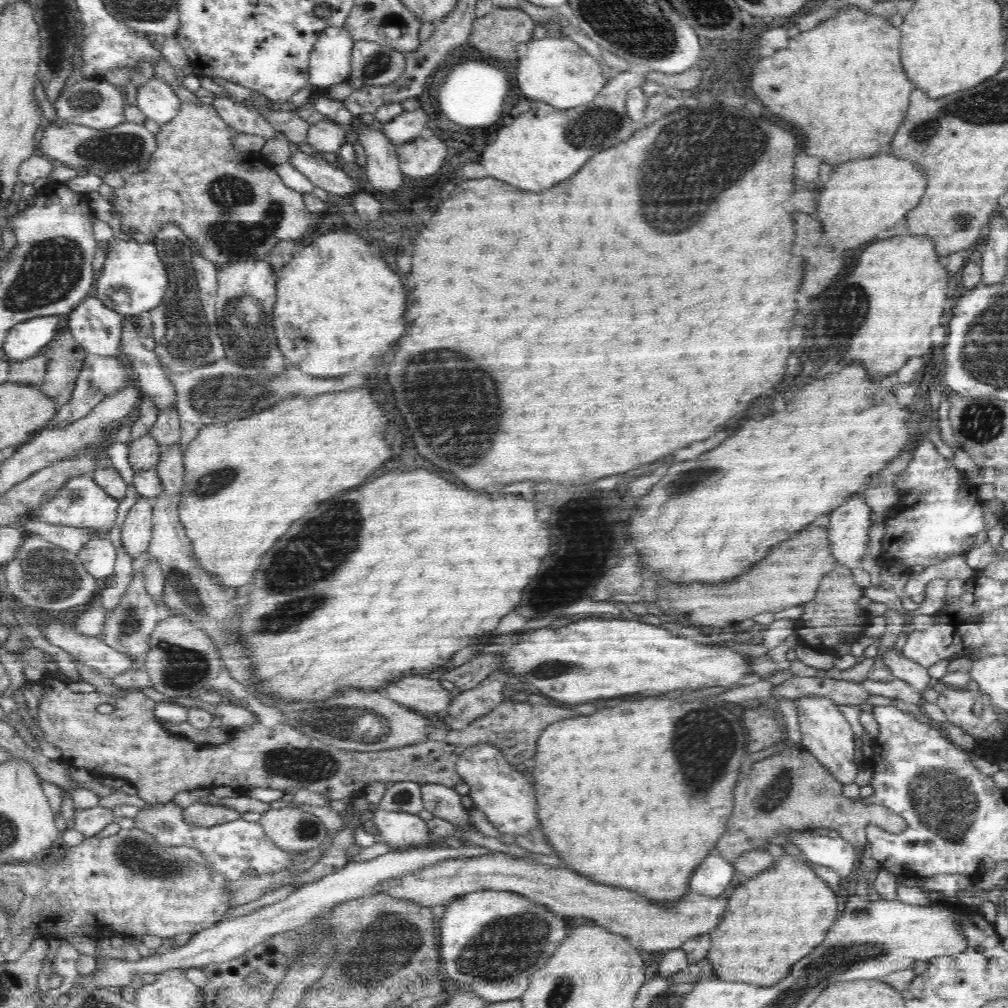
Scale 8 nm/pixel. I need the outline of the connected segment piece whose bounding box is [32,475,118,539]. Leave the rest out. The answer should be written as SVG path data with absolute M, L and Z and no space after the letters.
M83 475L70 478L46 504L34 508L35 515L32 518L50 524L88 527L92 529L90 539L109 538L110 530L116 520L116 510L118 510L118 499L106 493L104 487L98 486L92 476Z

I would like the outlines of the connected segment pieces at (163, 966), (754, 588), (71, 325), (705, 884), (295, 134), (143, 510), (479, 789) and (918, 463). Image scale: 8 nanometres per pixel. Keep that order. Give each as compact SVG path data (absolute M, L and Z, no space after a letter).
M466 843L460 848L433 848L430 846L397 850L374 858L369 862L347 863L337 874L330 874L319 881L307 884L292 892L285 900L282 899L282 901L265 905L243 916L225 919L210 928L206 928L206 930L192 934L185 945L176 946L166 954L156 955L152 953L147 958L142 957L142 959L133 962L132 960L114 960L102 951L96 950L95 958L101 959L102 964L97 964L97 968L91 973L79 974L77 984L83 986L84 989L97 993L99 989L106 986L117 986L118 988L128 986L134 980L134 976L140 977L142 974L148 974L148 972L158 974L172 969L204 968L211 963L227 962L242 956L254 946L262 944L268 937L280 934L285 930L294 930L304 926L320 913L330 911L338 903L374 895L376 887L386 880L412 874L412 872L416 872L415 870L431 867L446 859L481 857L488 853L497 852Z
M810 524L806 530L798 532L798 536L774 546L772 552L764 560L760 560L748 574L742 574L728 584L714 588L692 584L680 588L676 584L660 580L658 586L662 590L662 596L658 606L666 614L672 612L674 618L678 616L680 620L686 618L692 624L706 624L712 628L712 634L716 634L723 629L720 626L741 623L762 612L782 610L814 600L822 577L836 565L836 559L830 553L828 528Z
M87 296L68 314L68 328L90 354L116 356L122 342L123 315L108 308L100 299Z
M711 852L700 866L694 868L689 890L709 897L720 897L734 878L734 865L719 852Z
M275 107L261 116L264 116L278 132L285 135L287 141L301 144L301 146L306 141L311 125L302 119L299 113L296 113L296 108L283 111Z
M139 495L121 526L121 544L132 558L146 553L152 540L154 500Z
M488 743L469 746L458 757L455 767L460 777L470 786L468 795L473 800L472 809L482 811L501 834L526 836L532 830L542 832L542 825L538 821L535 787L506 761L497 746Z
M929 438L919 440L910 466L900 472L894 484L906 494L888 511L878 556L881 568L904 566L911 570L965 555L977 546L976 534L984 531L983 500L978 496L976 484L964 480L964 474L938 453Z

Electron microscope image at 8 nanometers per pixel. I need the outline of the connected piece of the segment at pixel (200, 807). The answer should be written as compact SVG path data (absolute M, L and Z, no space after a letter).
M200 802L190 804L184 809L184 821L196 827L212 827L242 818L243 814L230 807L206 805Z

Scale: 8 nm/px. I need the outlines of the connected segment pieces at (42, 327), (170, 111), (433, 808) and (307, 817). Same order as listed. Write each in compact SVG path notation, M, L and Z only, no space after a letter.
M60 315L29 318L14 325L6 335L2 350L8 362L15 363L40 355L41 348L52 342L60 324Z
M156 76L137 88L137 107L147 119L159 125L173 121L180 106L180 99L174 89Z
M422 784L420 792L426 811L437 818L449 821L462 831L475 829L470 814L468 814L470 809L462 805L462 795L456 789L440 784Z
M294 807L271 808L261 814L259 824L279 850L290 853L307 853L327 838L326 827L317 816Z

